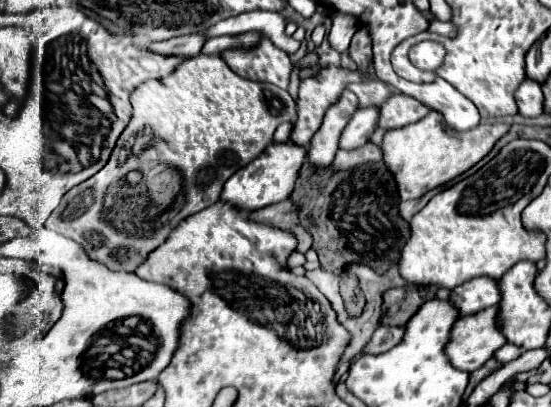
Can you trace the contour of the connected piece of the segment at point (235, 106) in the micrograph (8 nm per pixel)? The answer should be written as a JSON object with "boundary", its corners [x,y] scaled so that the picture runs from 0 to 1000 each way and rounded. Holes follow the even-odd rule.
{"boundary":[[[379,133],[336,147],[303,192],[267,197],[249,211],[238,231],[238,260],[241,290],[216,334],[194,408],[129,462],[82,550],[147,600],[162,634],[187,644],[198,663],[223,668],[245,668],[267,624],[292,604],[328,541],[397,496],[405,452],[495,349],[495,324],[510,300],[539,290],[539,256],[521,221],[485,201],[445,197],[401,138]],[[260,398],[296,398],[332,418],[332,511],[299,545],[285,536],[281,506],[270,506],[267,521],[260,511],[267,501],[256,501],[238,536],[212,536],[212,550],[187,541],[198,457],[227,442],[230,423],[249,418]]]}

